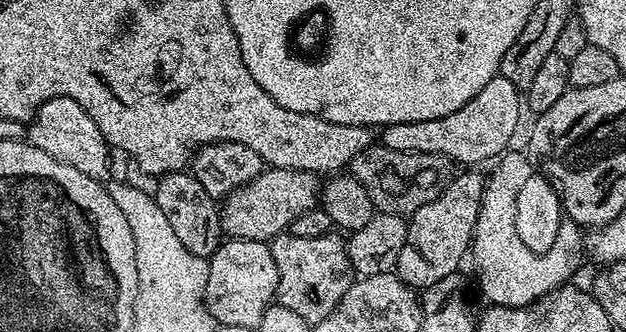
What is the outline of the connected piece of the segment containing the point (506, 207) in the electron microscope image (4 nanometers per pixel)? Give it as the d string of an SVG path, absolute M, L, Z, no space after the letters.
M507 150L497 157L495 168L486 176L472 241L472 260L474 256L478 284L490 299L489 303L500 308L525 308L541 296L549 296L573 277L584 260L584 240L574 226L559 227L552 254L533 252L520 242L520 234L516 234L516 194L520 194L524 182L535 175L536 169L525 151L514 151Z

